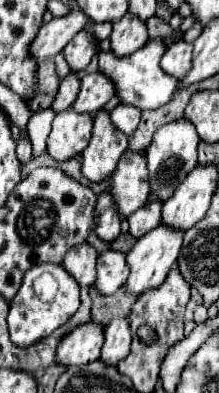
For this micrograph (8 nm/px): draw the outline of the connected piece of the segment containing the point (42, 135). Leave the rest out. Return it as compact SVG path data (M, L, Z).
M52 108L34 112L30 116L30 122L28 122L28 138L32 142L34 156L46 152L46 138L50 134L50 124L52 124L54 116L56 116L56 112Z

